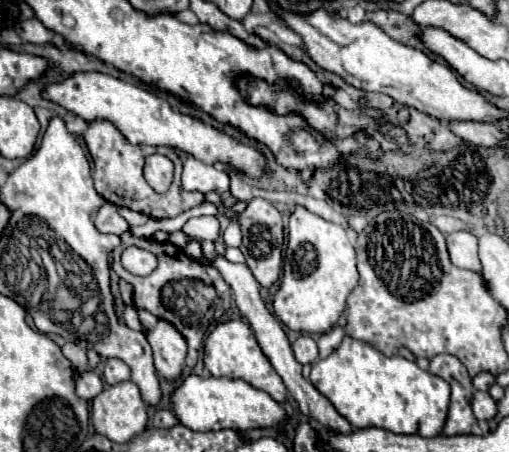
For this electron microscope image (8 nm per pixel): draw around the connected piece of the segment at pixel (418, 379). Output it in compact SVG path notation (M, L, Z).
M345 336L323 360L313 364L311 384L355 428L377 426L395 434L441 434L449 408L449 384L403 356L385 356L369 342Z

